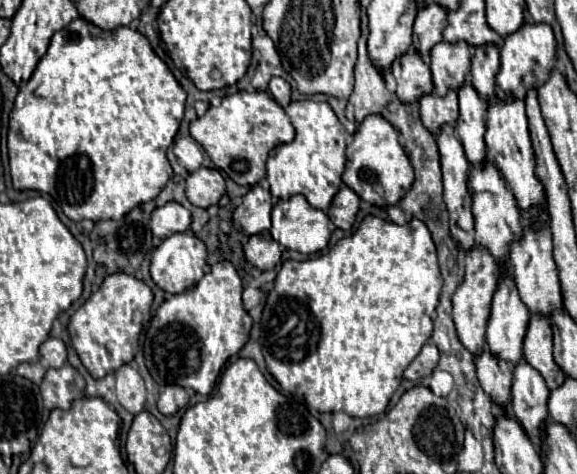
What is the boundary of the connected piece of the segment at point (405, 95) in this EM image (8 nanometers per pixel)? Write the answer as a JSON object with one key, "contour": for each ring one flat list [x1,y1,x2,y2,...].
{"contour":[[410,50,404,56,396,58,392,64,392,74,398,82,396,96,404,104,418,102,422,96,428,96,434,90,430,68,418,52]]}

